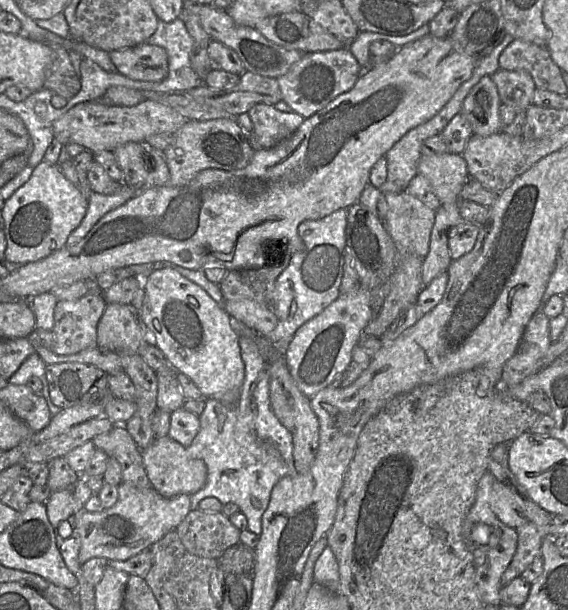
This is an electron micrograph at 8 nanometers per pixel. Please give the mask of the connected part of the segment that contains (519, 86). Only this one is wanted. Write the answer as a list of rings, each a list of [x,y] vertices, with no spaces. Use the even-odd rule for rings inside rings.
[[[500,69],[491,77],[503,105],[522,110],[528,110],[532,105],[536,85],[528,72]]]

